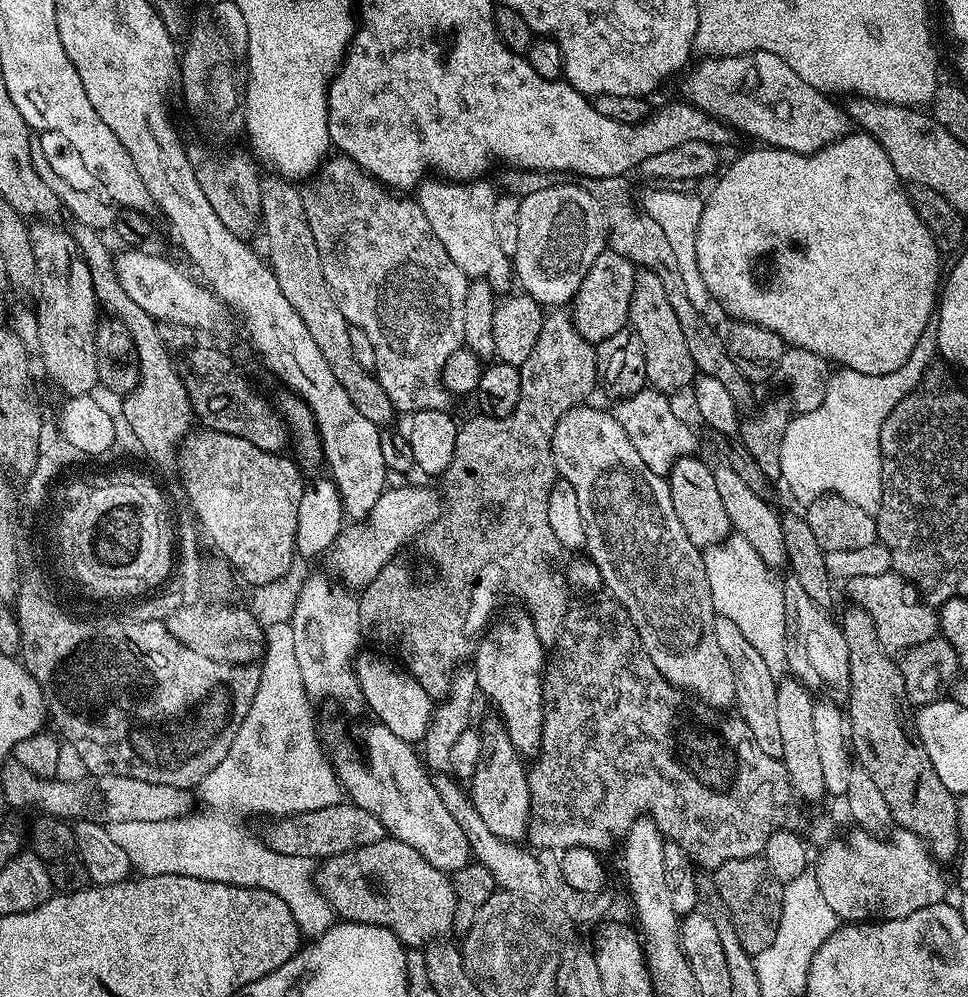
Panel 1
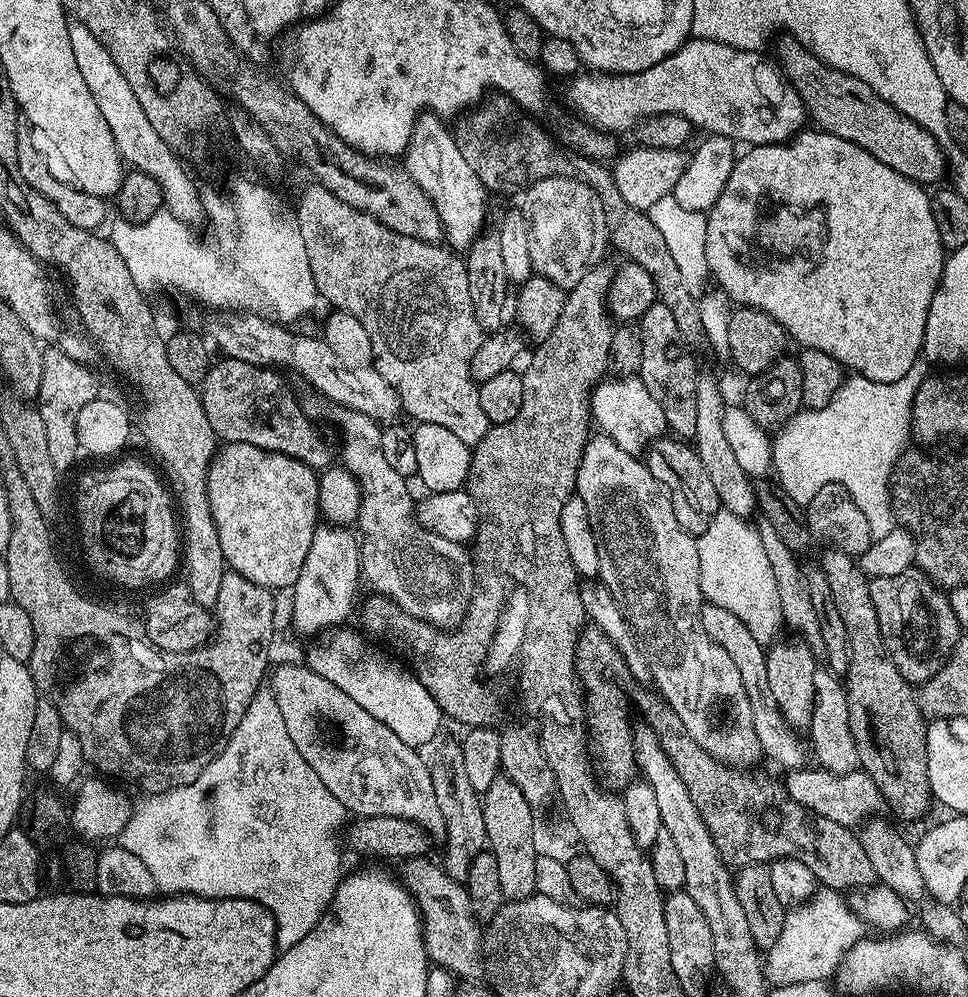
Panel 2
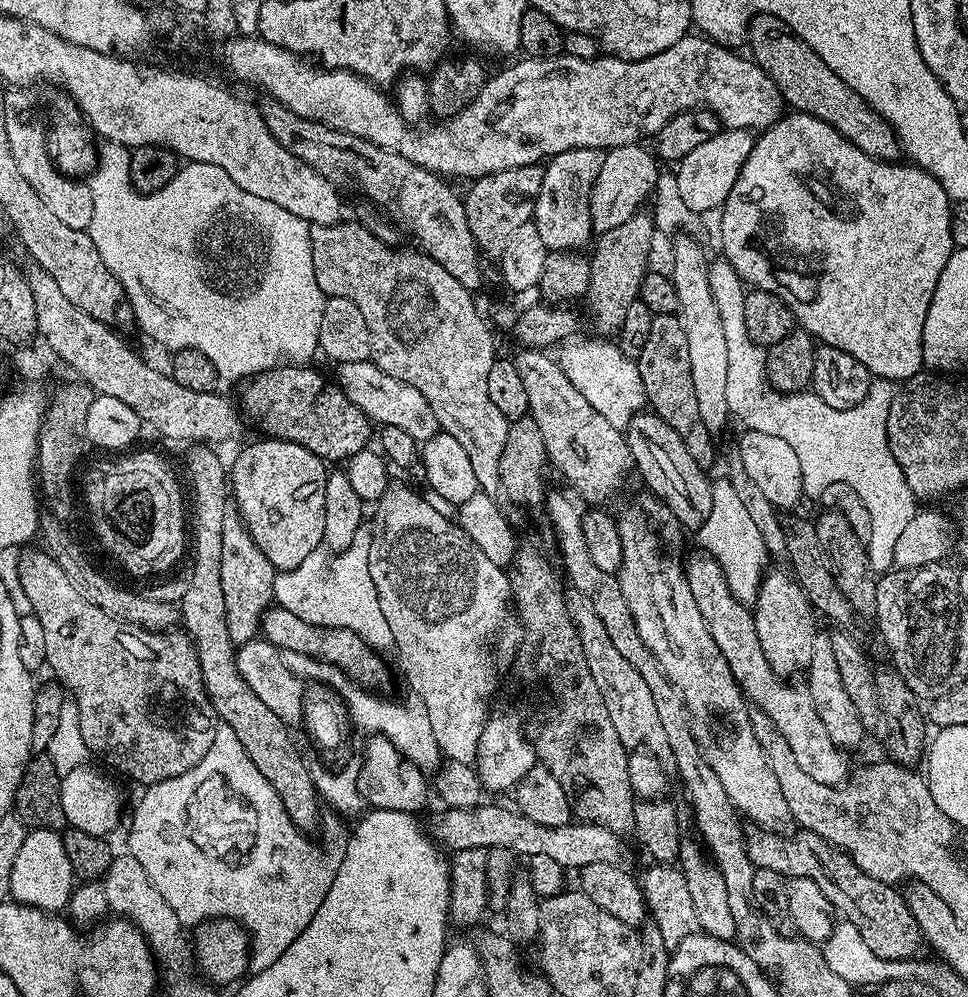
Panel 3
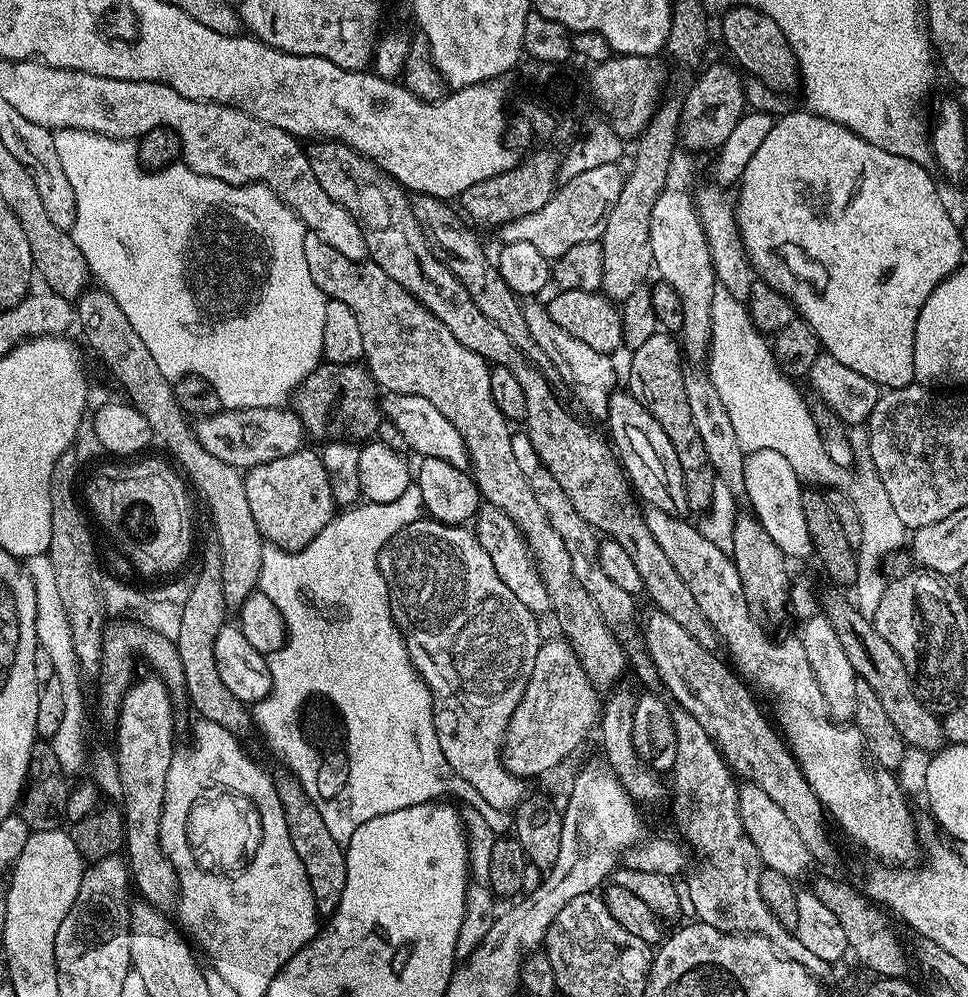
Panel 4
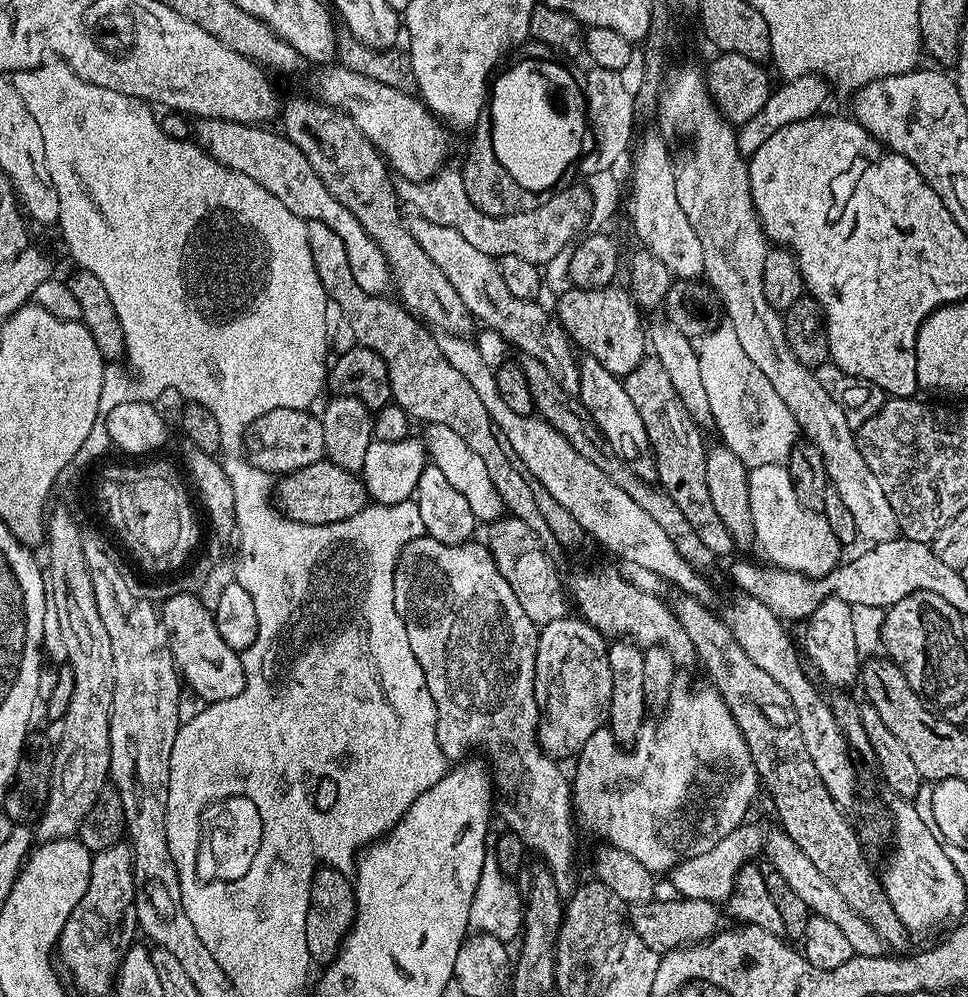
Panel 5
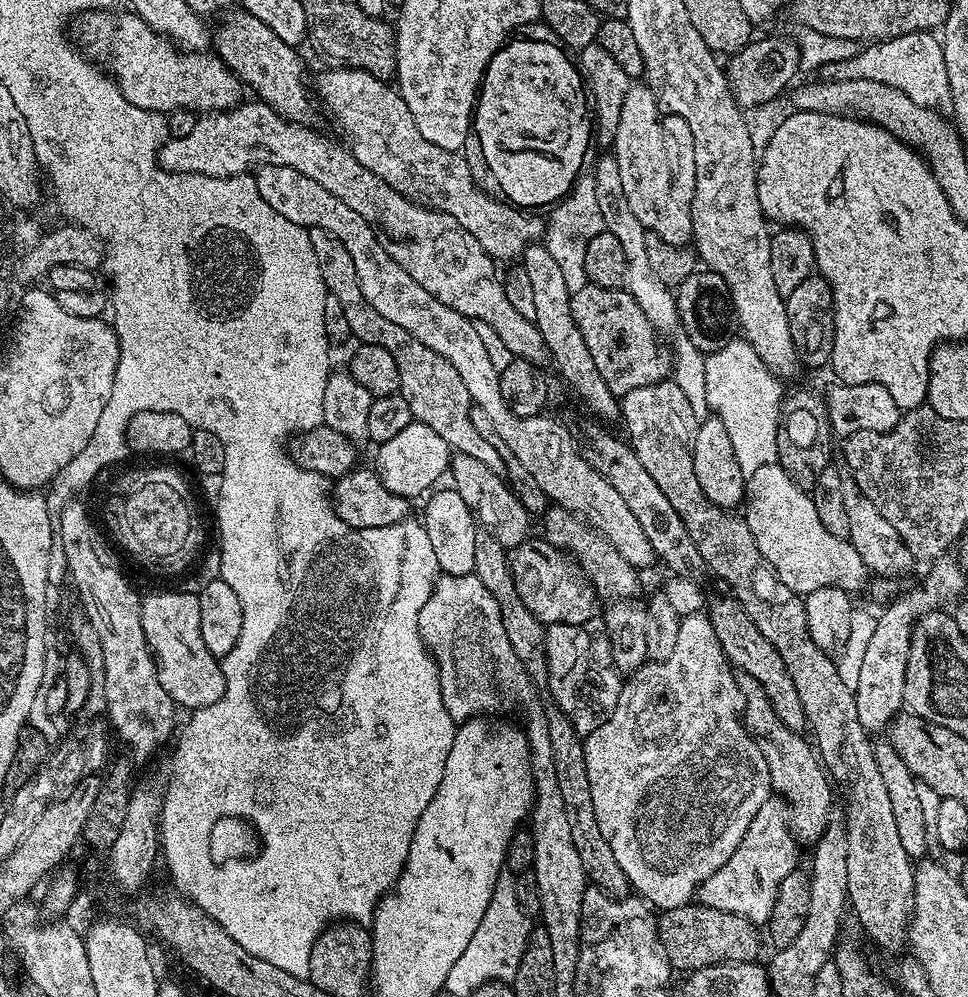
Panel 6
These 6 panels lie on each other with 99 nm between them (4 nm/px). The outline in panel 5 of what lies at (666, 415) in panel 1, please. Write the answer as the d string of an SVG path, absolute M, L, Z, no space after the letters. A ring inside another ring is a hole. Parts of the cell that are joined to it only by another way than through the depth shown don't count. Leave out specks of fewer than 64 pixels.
M417 216L412 220L408 225L415 241L430 258L433 258L434 264L442 274L446 274L446 278L454 286L466 308L470 310L473 319L479 323L481 321L481 325L487 329L496 331L513 349L531 352L533 356L544 361L567 392L579 393L580 370L577 357L575 355L572 357L573 345L551 311L549 309L547 311L539 301L515 298L502 279L500 266L495 257L475 249L458 230Z

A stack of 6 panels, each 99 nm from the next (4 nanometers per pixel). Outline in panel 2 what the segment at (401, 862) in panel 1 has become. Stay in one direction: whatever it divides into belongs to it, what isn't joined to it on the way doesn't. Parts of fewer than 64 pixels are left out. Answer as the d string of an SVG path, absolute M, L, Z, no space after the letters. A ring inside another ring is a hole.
M427 855L413 856L412 859L405 859L402 864L402 883L420 912L428 959L461 981L479 981L485 975L482 924L472 907L468 889L463 883L450 878L450 874L446 874L444 867L437 861L435 864L428 859Z

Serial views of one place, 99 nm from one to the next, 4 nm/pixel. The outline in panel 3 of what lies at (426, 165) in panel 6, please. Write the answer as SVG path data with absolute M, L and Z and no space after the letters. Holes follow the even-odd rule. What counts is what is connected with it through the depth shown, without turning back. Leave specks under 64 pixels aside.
M640 144L609 148L604 152L604 161L587 198L588 218L593 233L599 234L606 230L614 230L614 226L622 226L626 218L630 218L645 207L644 199L647 196L649 199L655 193L658 160L649 149L648 152Z

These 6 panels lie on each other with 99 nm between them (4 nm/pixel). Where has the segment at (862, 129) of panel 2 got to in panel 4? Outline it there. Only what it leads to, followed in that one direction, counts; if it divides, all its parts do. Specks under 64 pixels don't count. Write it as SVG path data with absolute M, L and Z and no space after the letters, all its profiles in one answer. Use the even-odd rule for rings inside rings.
M729 8L723 16L720 36L724 39L729 54L733 56L731 59L749 77L757 76L766 87L773 88L776 92L788 92L795 84L797 87L801 83L802 77L796 66L796 55L792 53L792 47L788 45L786 38L779 35L778 22L774 22L774 18L770 18L757 8Z

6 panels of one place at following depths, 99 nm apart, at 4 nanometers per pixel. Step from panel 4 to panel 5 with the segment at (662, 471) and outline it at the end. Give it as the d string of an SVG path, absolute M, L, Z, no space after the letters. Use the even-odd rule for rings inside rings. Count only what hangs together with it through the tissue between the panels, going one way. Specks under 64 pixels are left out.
M581 355L578 360L580 370L580 390L578 398L586 406L596 425L599 426L604 437L612 444L618 445L621 456L627 460L628 465L636 471L643 480L649 482L656 480L656 458L652 454L648 443L648 435L642 426L642 418L626 394L624 382L621 377L610 374L602 362L593 356Z

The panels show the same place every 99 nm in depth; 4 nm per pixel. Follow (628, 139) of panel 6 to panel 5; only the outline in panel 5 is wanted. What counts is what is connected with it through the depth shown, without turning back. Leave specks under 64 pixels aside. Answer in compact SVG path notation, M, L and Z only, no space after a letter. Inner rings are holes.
M648 140L636 156L636 169L632 172L632 228L640 235L639 243L650 249L671 270L678 280L703 277L702 242L690 226L690 218L682 214L676 193L677 169L668 161L668 152L660 140Z

